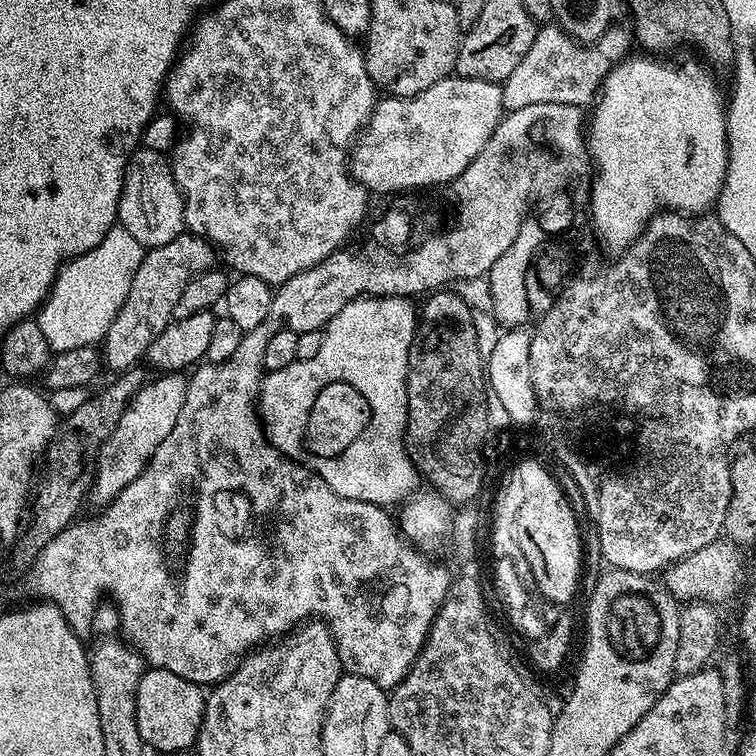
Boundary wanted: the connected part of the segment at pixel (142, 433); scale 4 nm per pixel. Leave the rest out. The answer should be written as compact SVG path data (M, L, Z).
M170 372L157 377L157 380L149 379L137 390L132 401L126 406L122 418L118 418L114 434L110 434L110 438L96 453L94 483L90 492L101 502L114 499L122 489L130 486L130 482L134 482L134 478L142 474L154 450L158 450L158 446L166 442L170 430L174 430L174 422L178 422L178 410L182 410L182 402L186 402L188 376Z

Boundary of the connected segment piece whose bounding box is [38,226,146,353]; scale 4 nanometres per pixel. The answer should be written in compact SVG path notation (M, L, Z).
M113 226L94 250L75 256L56 273L56 281L38 309L40 329L53 353L96 346L103 341L110 322L118 318L118 310L126 302L126 294L130 294L130 282L134 282L134 274L142 266L145 251L130 230Z

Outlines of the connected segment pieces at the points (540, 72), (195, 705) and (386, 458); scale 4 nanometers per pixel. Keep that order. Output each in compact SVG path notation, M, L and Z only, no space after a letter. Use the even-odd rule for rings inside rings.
M619 26L606 29L598 42L574 40L563 28L551 27L537 31L530 50L526 50L526 58L503 80L504 106L508 112L522 110L522 106L538 106L538 102L558 102L579 109L584 104L591 105L612 68L634 48L633 33Z
M147 669L136 695L138 732L149 749L160 752L188 751L195 745L205 714L205 693L201 685L194 684L170 670Z
M360 296L342 306L342 310L323 325L322 346L314 358L297 359L282 370L267 373L260 381L258 411L262 423L268 439L285 456L300 458L307 444L312 452L324 447L336 448L340 444L340 432L344 436L360 432L337 456L323 456L316 452L306 460L307 467L317 472L334 494L342 494L342 498L400 506L421 487L422 477L408 457L406 447L408 348L416 336L417 323L418 308L409 297Z

